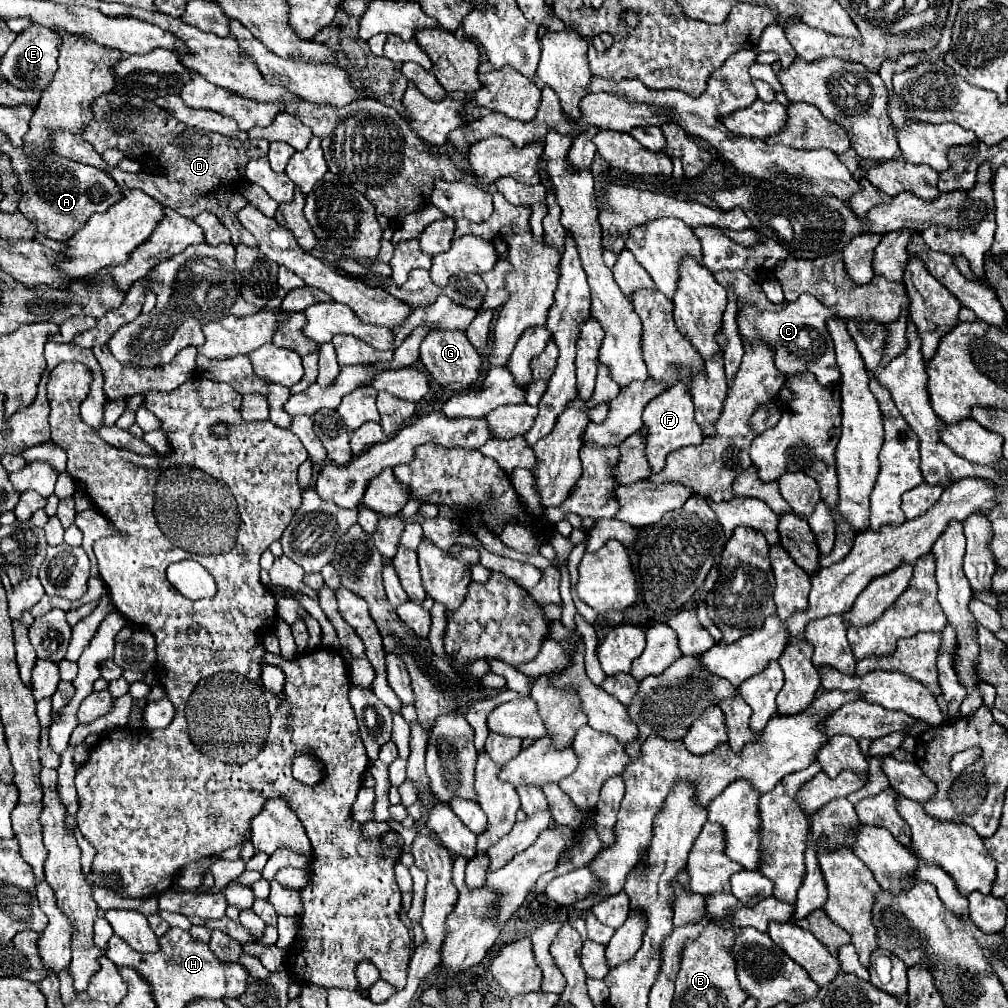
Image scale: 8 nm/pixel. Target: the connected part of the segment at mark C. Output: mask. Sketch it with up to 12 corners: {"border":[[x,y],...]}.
{"border":[[812,295],[780,311],[744,305],[738,333],[766,341],[782,375],[838,383],[826,319]]}

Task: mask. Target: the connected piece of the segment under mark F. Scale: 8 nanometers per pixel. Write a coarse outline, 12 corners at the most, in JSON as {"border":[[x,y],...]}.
{"border":[[686,383],[644,407],[646,457],[662,471],[670,451],[702,443]]}

